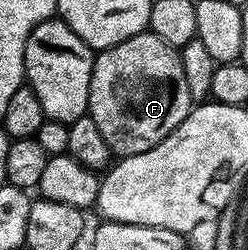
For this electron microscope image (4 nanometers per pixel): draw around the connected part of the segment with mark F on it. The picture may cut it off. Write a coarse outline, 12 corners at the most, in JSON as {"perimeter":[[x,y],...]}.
{"perimeter":[[151,31],[94,56],[87,116],[118,158],[183,123],[178,50]]}

